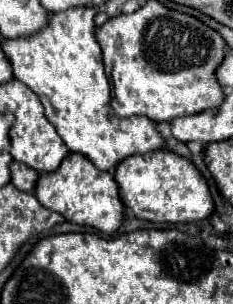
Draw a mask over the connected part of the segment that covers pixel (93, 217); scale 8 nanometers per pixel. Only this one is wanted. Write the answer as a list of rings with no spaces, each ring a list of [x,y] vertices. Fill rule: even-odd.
[[[69,153],[57,171],[41,173],[35,183],[37,201],[59,215],[65,217],[69,223],[77,225],[89,225],[103,233],[115,233],[123,223],[125,207],[121,203],[117,183],[111,173],[99,171],[89,159],[85,159],[81,153]]]

